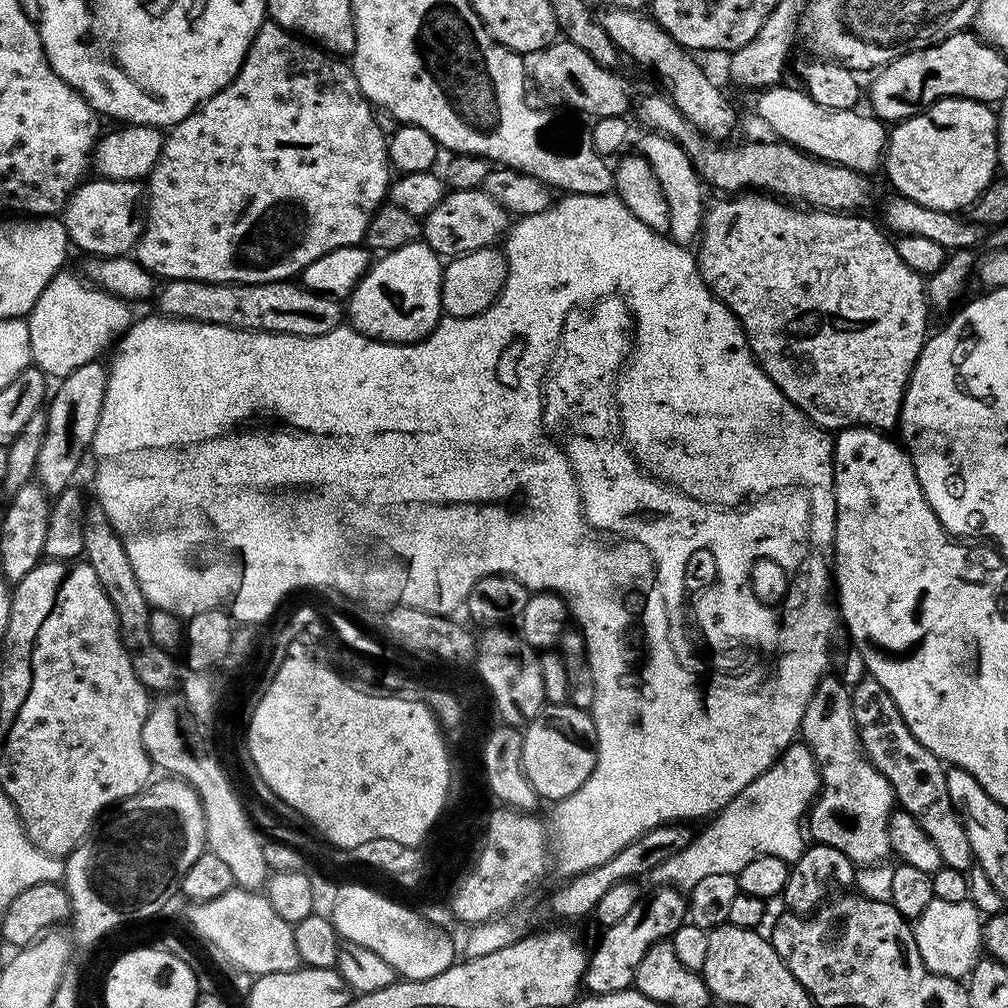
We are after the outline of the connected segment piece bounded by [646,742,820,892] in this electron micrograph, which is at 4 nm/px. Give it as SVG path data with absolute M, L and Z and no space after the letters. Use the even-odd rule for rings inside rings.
M793 742L788 745L787 750L783 752L779 760L776 760L775 763L771 765L766 771L763 772L754 782L750 783L748 786L744 787L742 791L736 795L731 802L729 802L726 807L724 807L720 813L717 813L707 824L709 824L701 833L700 831L693 837L693 840L689 847L679 851L678 854L674 854L671 858L668 858L665 862L662 862L661 865L656 866L654 870L648 873L647 881L652 882L654 886L673 886L679 888L681 891L689 892L700 880L703 880L704 877L709 877L709 875L715 874L732 874L736 875L739 873L743 866L746 866L747 863L752 862L754 858L758 856L774 856L780 857L789 864L796 863L798 858L803 854L806 847L806 832L804 829L804 821L809 811L809 808L812 806L815 801L816 793L819 792L820 788L820 772L817 770L816 760L813 757L812 751L808 748L807 744L803 742Z

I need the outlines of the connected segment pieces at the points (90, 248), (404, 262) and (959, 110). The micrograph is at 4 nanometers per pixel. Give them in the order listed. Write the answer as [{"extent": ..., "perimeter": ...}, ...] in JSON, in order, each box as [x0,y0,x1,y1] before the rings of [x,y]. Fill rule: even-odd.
[{"extent":[62,178,148,257],"perimeter":[[[88,178],[68,197],[62,209],[62,221],[69,241],[89,252],[89,257],[127,256],[144,233],[147,211],[148,193],[141,181]]]},{"extent":[346,242,441,344],"perimeter":[[[423,242],[407,244],[371,261],[368,272],[346,297],[346,320],[358,332],[387,344],[413,344],[426,339],[440,321],[441,257]]]},{"extent":[882,96,1000,213],"perimeter":[[[951,96],[934,102],[929,108],[921,108],[910,118],[899,121],[891,129],[882,157],[882,172],[888,175],[889,182],[896,187],[899,195],[917,200],[930,210],[963,213],[982,194],[982,190],[997,179],[1000,159],[996,140],[997,123],[997,113],[982,100]]]}]

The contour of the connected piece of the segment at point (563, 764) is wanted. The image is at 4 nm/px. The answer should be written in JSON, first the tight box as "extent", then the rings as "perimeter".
{"extent":[521,704,596,802],"perimeter":[[[549,704],[527,721],[528,729],[523,729],[521,742],[521,766],[525,778],[536,791],[539,799],[546,802],[564,800],[590,774],[596,765],[596,727],[589,709],[567,704]]]}

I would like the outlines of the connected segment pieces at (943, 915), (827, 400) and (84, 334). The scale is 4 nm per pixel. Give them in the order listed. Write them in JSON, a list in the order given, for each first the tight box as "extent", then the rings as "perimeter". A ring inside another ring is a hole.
[{"extent":[913,897,983,979],"perimeter":[[[934,897],[916,919],[913,932],[923,962],[932,972],[952,979],[965,977],[979,959],[983,923],[980,911],[970,900]]]},{"extent":[694,190,930,430],"perimeter":[[[756,190],[732,194],[727,198],[729,200],[720,200],[717,204],[707,205],[704,226],[698,237],[700,249],[695,249],[694,255],[696,264],[700,268],[700,277],[706,282],[712,295],[717,296],[740,319],[740,325],[744,327],[744,337],[748,340],[748,349],[751,350],[760,369],[803,416],[807,416],[812,423],[822,429],[843,430],[857,426],[877,430],[895,429],[900,422],[904,391],[928,337],[927,318],[930,306],[927,302],[926,282],[923,275],[907,266],[902,258],[898,258],[895,243],[885,235],[877,221],[876,225],[874,221],[867,220],[864,216],[856,217],[858,215],[845,214],[843,211],[793,206],[775,195],[761,194]]]},{"extent":[26,270,134,378],"perimeter":[[[68,270],[57,272],[26,316],[31,363],[48,378],[63,378],[78,370],[78,366],[99,361],[100,355],[107,353],[134,322],[129,301],[103,292],[80,276]]]}]

